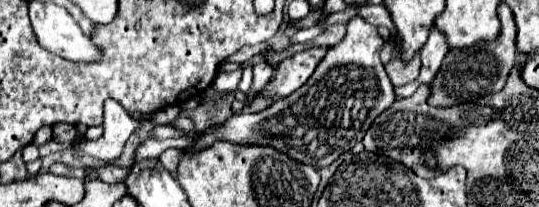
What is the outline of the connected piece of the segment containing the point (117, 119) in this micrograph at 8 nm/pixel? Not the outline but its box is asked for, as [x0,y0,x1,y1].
[72,102,148,162]

